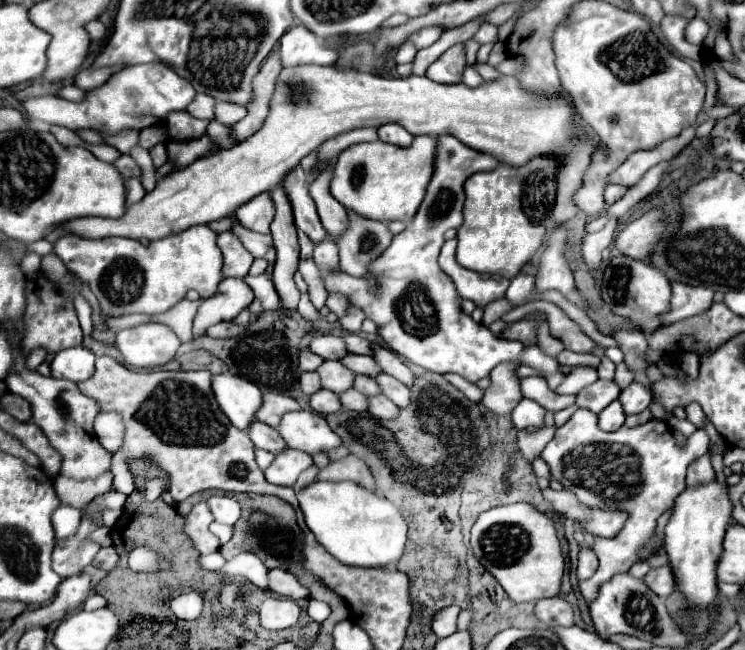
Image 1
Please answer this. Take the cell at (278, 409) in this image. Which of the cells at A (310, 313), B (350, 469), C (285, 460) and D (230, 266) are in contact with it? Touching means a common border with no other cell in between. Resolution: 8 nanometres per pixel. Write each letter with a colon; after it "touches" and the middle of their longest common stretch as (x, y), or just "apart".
A: apart
B: apart
C: apart
D: apart

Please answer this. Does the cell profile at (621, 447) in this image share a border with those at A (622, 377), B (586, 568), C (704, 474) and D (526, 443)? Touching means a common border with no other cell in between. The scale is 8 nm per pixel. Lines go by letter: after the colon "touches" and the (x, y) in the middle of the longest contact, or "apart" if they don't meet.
A: apart
B: touches (597, 562)
C: touches (688, 467)
D: touches (548, 441)

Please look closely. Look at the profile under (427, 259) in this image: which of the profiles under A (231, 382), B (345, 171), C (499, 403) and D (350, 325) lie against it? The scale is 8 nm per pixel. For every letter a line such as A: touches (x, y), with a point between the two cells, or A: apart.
A: apart
B: touches (429, 182)
C: touches (502, 362)
D: touches (358, 308)

